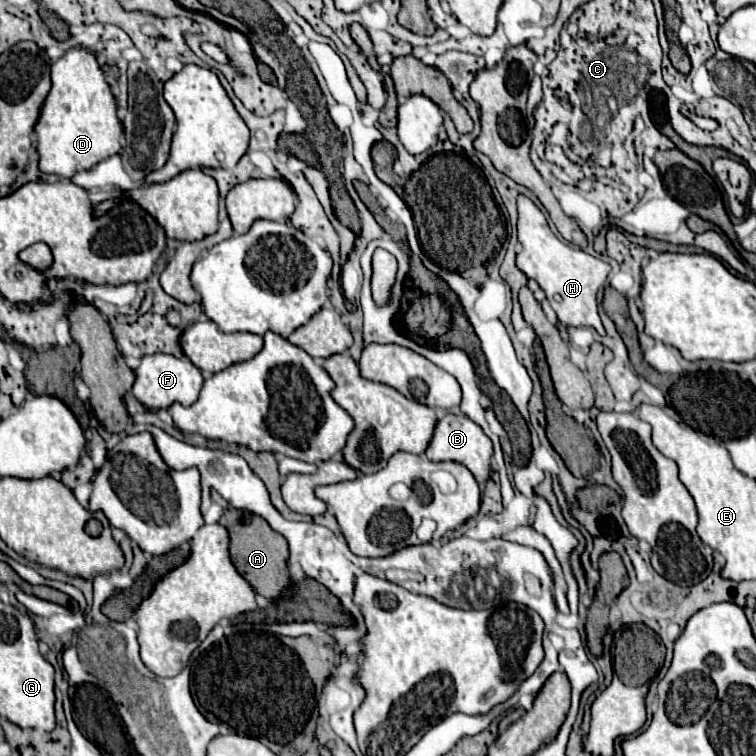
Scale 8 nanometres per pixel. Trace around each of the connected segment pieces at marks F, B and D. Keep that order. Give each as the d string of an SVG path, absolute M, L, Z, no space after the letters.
M148 354L142 358L140 366L136 368L136 382L134 382L132 394L150 410L162 410L174 402L190 406L196 402L202 382L204 378L200 370L190 360L186 362L172 354Z
M444 414L434 430L434 436L426 448L426 458L432 462L442 462L442 460L454 460L464 464L474 478L480 482L480 486L486 484L486 480L490 478L490 460L492 460L492 442L490 438L482 432L482 428L478 424L474 424L468 416L464 414Z
M72 48L52 64L52 90L36 124L40 170L70 178L100 160L120 152L122 124L116 116L116 98L104 70L86 48Z

